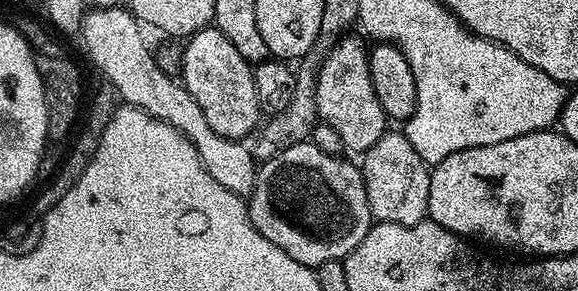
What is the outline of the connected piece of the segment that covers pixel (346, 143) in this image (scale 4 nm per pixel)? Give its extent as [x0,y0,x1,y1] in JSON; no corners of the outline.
[316,35,388,155]

